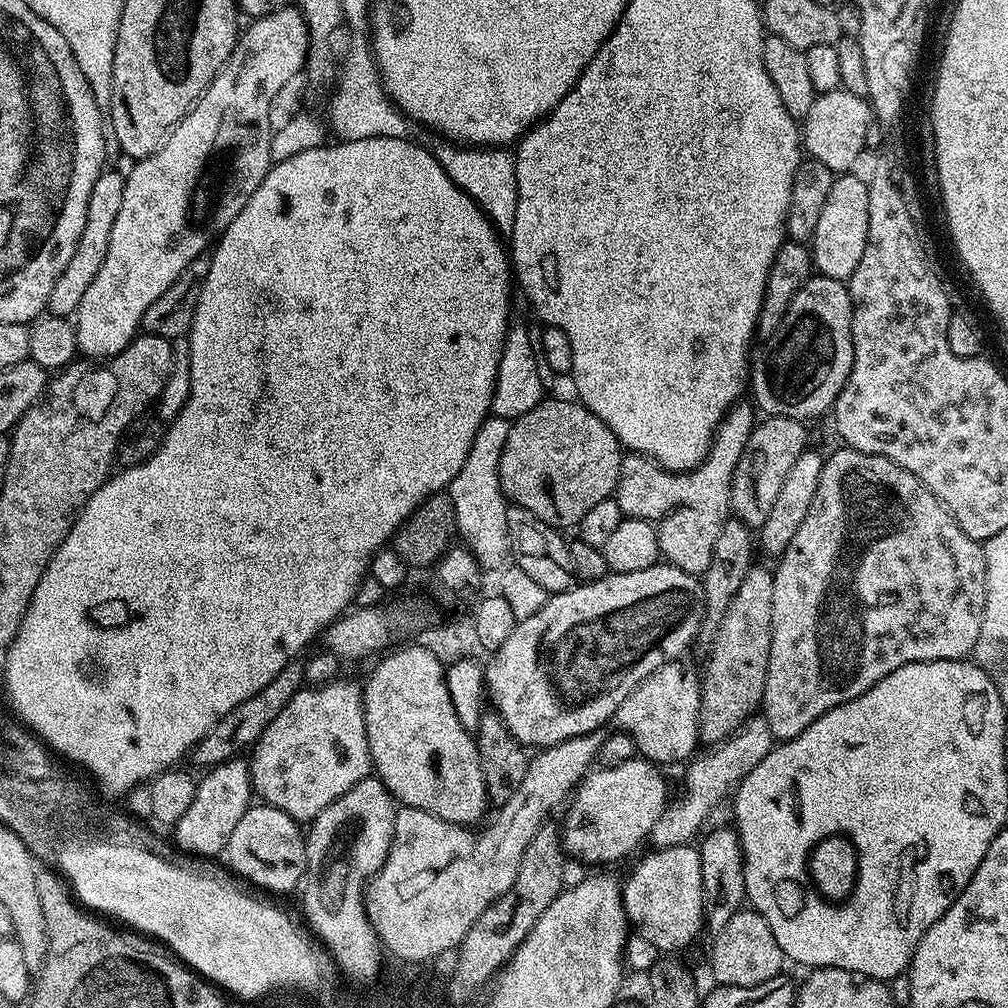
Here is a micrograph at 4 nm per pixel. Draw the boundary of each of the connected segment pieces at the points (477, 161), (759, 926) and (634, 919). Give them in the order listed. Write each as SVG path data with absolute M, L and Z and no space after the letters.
M440 142L434 148L437 162L446 174L488 215L501 233L511 233L514 214L518 210L516 161L511 151L500 146L461 146L455 142Z
M741 910L722 926L722 930L715 933L712 944L712 976L716 979L717 985L725 984L726 986L758 986L770 978L781 975L783 964L786 964L786 957L778 942L774 942L774 934L766 922L755 910Z
M691 843L652 848L633 868L628 878L624 878L624 909L628 914L629 925L646 941L652 942L664 954L676 954L679 948L692 943L704 923L704 891L702 890L702 862L699 847Z

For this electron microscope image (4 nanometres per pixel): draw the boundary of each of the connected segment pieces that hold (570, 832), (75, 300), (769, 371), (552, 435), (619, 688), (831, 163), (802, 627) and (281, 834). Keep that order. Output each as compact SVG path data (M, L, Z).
M633 758L618 765L600 766L589 771L576 785L567 805L568 813L562 823L562 843L569 857L577 856L588 864L612 864L623 856L628 856L640 843L647 841L654 830L654 822L662 818L664 809L670 804L668 784L659 767L652 761Z
M105 170L94 182L94 190L90 190L90 202L86 206L86 226L82 226L82 238L78 238L78 246L70 262L66 262L66 270L58 274L54 282L54 290L50 290L47 311L51 315L71 317L82 302L82 294L86 294L86 286L94 282L94 274L98 274L106 258L106 250L110 246L110 230L114 230L114 218L118 218L118 210L122 210L124 194L126 194L126 176L123 171Z
M819 274L809 276L807 282L798 290L798 294L794 294L794 298L790 302L790 310L786 310L786 318L782 318L778 330L774 330L774 334L767 337L763 343L764 345L761 346L760 353L758 353L758 348L754 359L750 364L750 396L752 392L753 398L751 397L751 399L754 401L755 407L759 409L761 413L769 416L785 416L786 418L794 418L801 422L809 422L808 420L814 419L815 416L822 415L827 408L829 411L829 409L835 405L838 394L842 390L842 386L848 381L848 375L852 369L852 363L854 362L854 342L852 341L852 296L848 293L847 283Z
M545 398L530 414L511 421L500 460L501 490L507 499L557 530L575 529L589 510L615 493L622 459L621 442L610 426L572 400Z
M657 562L646 570L612 572L600 580L577 583L567 592L549 595L541 609L536 614L532 614L530 618L519 621L514 634L510 634L510 638L506 638L506 642L502 642L502 646L491 653L492 661L487 661L486 664L487 695L490 700L492 696L493 702L496 703L493 704L495 711L500 713L504 724L525 746L560 744L563 740L569 740L575 736L585 736L587 732L603 729L603 724L607 720L609 723L615 717L618 706L622 706L626 694L630 694L630 690L634 690L634 686L638 686L638 682L642 682L642 678L646 678L654 670L658 670L658 666L668 663L669 660L681 659L685 655L683 652L691 646L692 639L697 639L700 624L703 621L704 590L701 581L693 573L683 572L680 568L675 568L673 564L667 562Z
M843 90L821 92L817 95L810 114L802 122L802 148L811 159L822 162L833 174L844 174L860 152L865 151L866 132L873 121L874 113L869 101L863 96L855 96Z
M847 446L825 459L822 478L818 478L818 490L814 490L814 502L810 511L802 518L798 534L790 538L790 546L778 557L774 568L774 618L772 619L772 641L770 642L770 662L766 674L766 686L762 701L762 717L769 724L773 737L783 742L792 740L806 726L810 726L822 714L858 698L870 686L874 686L886 674L907 664L930 662L931 660L962 660L971 657L974 646L982 634L982 614L986 610L986 558L981 541L970 538L962 526L952 517L944 504L914 474L902 466L881 456L862 454Z
M263 802L250 806L230 834L228 864L244 880L268 892L292 892L301 887L308 867L308 846L301 825L290 814Z

